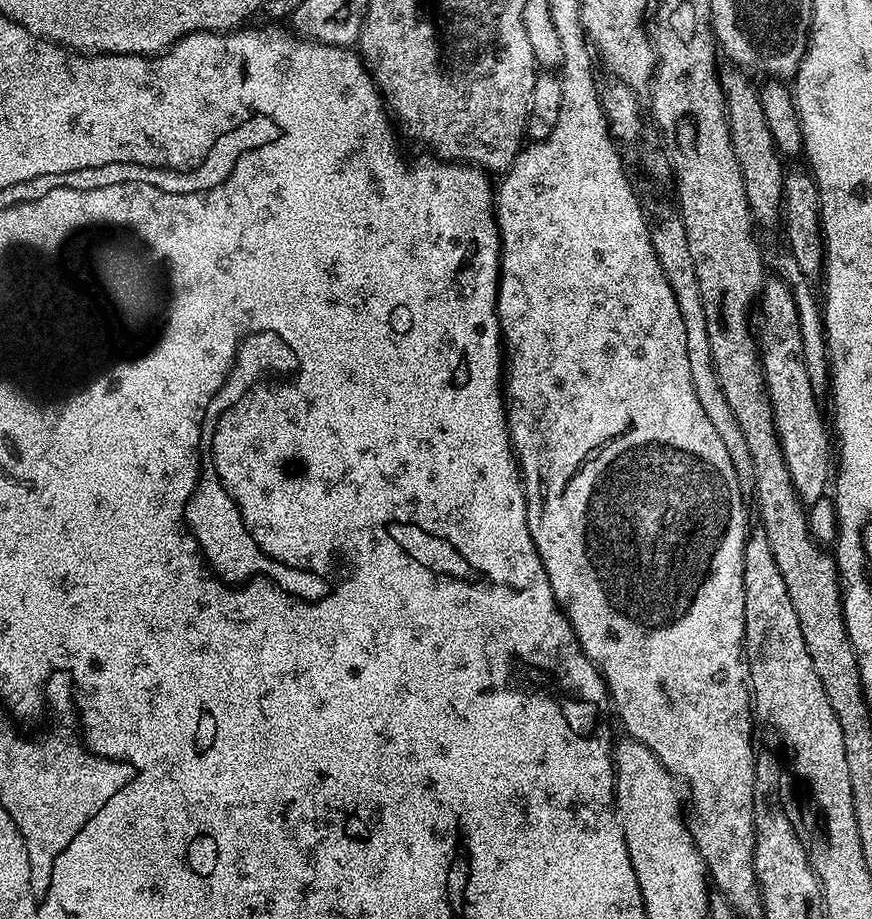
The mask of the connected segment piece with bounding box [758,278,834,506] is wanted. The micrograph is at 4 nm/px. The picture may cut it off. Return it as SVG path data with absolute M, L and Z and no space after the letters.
M768 278L764 282L764 290L760 293L758 297L758 312L760 308L760 332L758 328L758 347L760 349L760 354L762 357L762 367L764 370L764 384L768 388L768 401L772 404L772 413L774 414L774 422L776 423L776 433L780 439L780 445L784 451L784 457L786 458L786 466L790 470L790 478L794 482L794 490L800 495L800 500L805 506L812 505L820 498L825 497L826 490L824 487L829 487L830 484L830 473L834 468L834 448L830 443L830 428L824 425L824 416L820 413L821 405L818 403L814 390L811 389L809 375L806 370L806 362L803 360L803 348L802 348L802 334L800 329L802 327L802 321L798 318L798 309L795 306L795 299L792 297L792 289L784 283L783 280L779 278Z

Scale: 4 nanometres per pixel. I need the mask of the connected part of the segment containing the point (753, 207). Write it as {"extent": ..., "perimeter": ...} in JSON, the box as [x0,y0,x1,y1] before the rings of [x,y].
{"extent":[719,67,785,225],"perimeter":[[[727,67],[719,69],[720,85],[724,91],[724,109],[728,115],[734,158],[738,158],[738,166],[742,170],[746,186],[748,209],[752,211],[753,221],[757,225],[772,224],[775,220],[777,223],[782,216],[784,202],[785,161],[776,148],[774,134],[770,134],[770,126],[766,126],[766,114],[762,110],[757,85],[755,83],[752,85],[747,80],[749,77],[739,67]]]}

